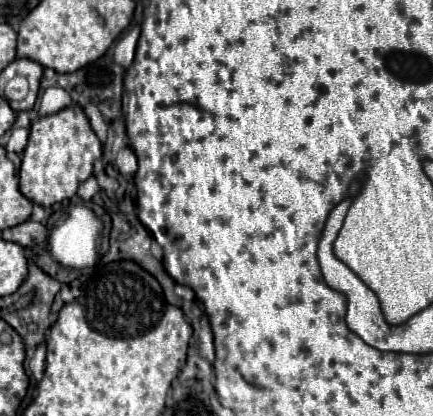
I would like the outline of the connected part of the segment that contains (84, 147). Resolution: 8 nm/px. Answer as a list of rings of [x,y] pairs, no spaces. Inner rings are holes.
[[[72,104],[56,114],[40,116],[30,126],[30,138],[24,148],[20,166],[20,190],[22,194],[44,208],[72,198],[78,186],[92,176],[94,162],[102,156],[102,144],[96,138],[84,110]]]

